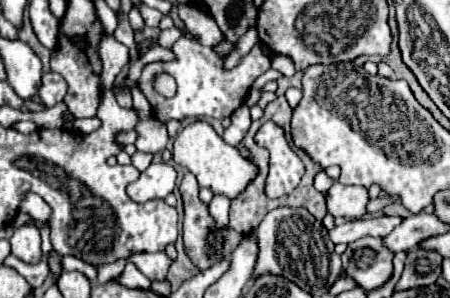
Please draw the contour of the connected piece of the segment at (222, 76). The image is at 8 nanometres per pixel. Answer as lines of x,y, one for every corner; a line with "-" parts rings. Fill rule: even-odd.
181,36
173,44
171,50
175,54
175,60
145,64
143,70
141,70
139,80
135,82
135,88
139,88
145,94
145,98
149,100
149,104
151,104
151,108
155,112
155,118
161,120
161,122
197,118
197,116
209,116
209,118
217,118
217,120
227,118
243,104
253,80
271,68
269,56
263,54
259,42
231,70
227,70
223,66
225,64
225,56
219,56
211,46
203,46
203,44
199,44
199,42
191,40
191,38
-
153,72
173,74
173,78
177,82
177,94
173,98
163,98
157,92
153,92
153,86
149,84
149,80
153,78

